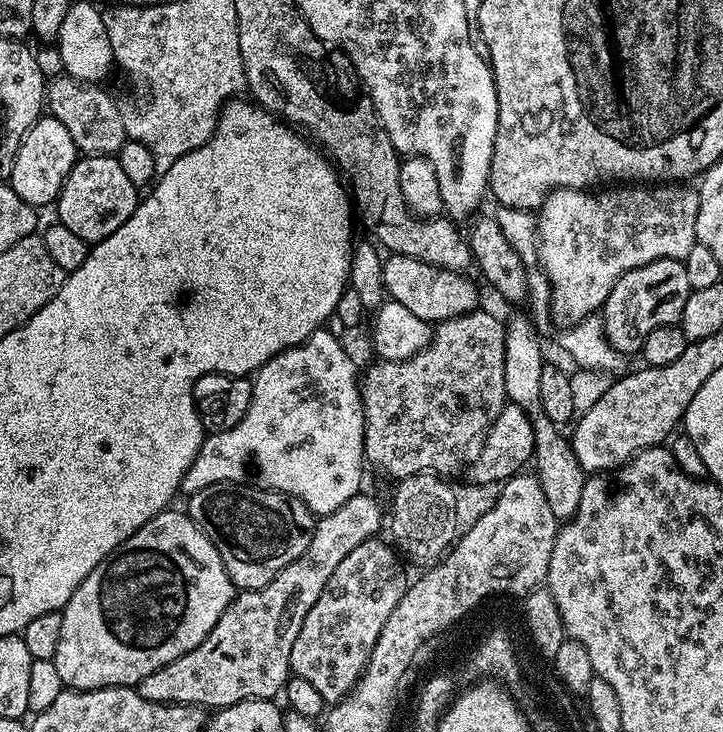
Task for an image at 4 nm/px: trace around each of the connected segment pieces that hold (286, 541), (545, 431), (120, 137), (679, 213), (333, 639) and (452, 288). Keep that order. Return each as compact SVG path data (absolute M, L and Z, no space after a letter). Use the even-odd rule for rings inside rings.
M211 484L187 497L186 514L214 542L214 550L222 558L226 566L226 574L237 589L261 588L266 586L294 558L298 558L310 546L310 538L316 529L317 517L298 498L288 496L284 492L273 492L271 488L242 484Z
M524 316L507 317L504 325L506 334L506 394L511 403L519 404L523 412L527 412L532 420L534 430L534 474L540 479L542 494L546 494L546 502L557 521L572 519L578 510L578 502L582 502L582 486L586 473L574 454L569 437L564 436L561 429L542 410L538 402L542 394L542 370L546 363L544 352L540 349L540 336L536 328Z
M67 74L51 77L46 84L47 111L54 118L58 118L58 122L62 122L62 126L66 126L70 138L74 138L77 153L85 156L116 156L121 146L124 145L124 141L128 139L124 129L124 113L121 105L119 103L116 105L115 98L110 93L103 92L102 88L95 83L84 83L75 80Z
M664 182L659 186L608 186L605 187L608 188L605 192L582 188L555 188L553 192L548 194L536 216L536 253L540 259L540 267L544 269L550 285L552 316L558 323L564 324L560 326L571 326L579 320L585 320L587 316L599 313L603 309L610 290L614 290L614 286L618 282L618 278L622 278L622 274L626 274L638 266L646 266L655 260L684 261L686 254L690 254L690 250L698 243L696 238L696 223L698 222L700 193L695 187L688 187L692 186L684 182Z
M380 538L362 542L362 546L350 550L346 558L330 574L330 582L318 594L318 602L310 606L310 614L306 614L306 622L302 622L302 630L294 636L294 646L290 650L290 672L298 678L306 678L318 694L322 694L325 702L343 700L358 683L364 668L368 665L370 654L378 642L378 634L382 634L382 626L386 626L386 618L394 614L394 606L402 602L402 594L408 588L410 576L404 573L401 557L391 543L383 544Z
M392 254L384 260L384 291L387 299L402 302L410 314L418 314L418 318L429 322L458 318L481 307L480 292L470 277L463 272L452 272L449 268L439 268L409 256Z

